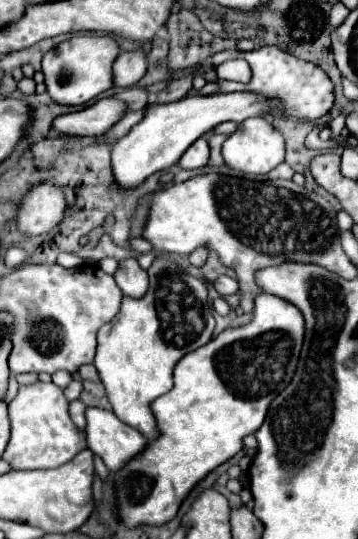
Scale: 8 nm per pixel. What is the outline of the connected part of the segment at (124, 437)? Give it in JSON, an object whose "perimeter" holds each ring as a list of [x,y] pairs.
{"perimeter":[[[89,407],[87,415],[87,447],[103,459],[111,473],[121,471],[129,459],[143,453],[147,439],[133,427],[117,419],[115,413]]]}

